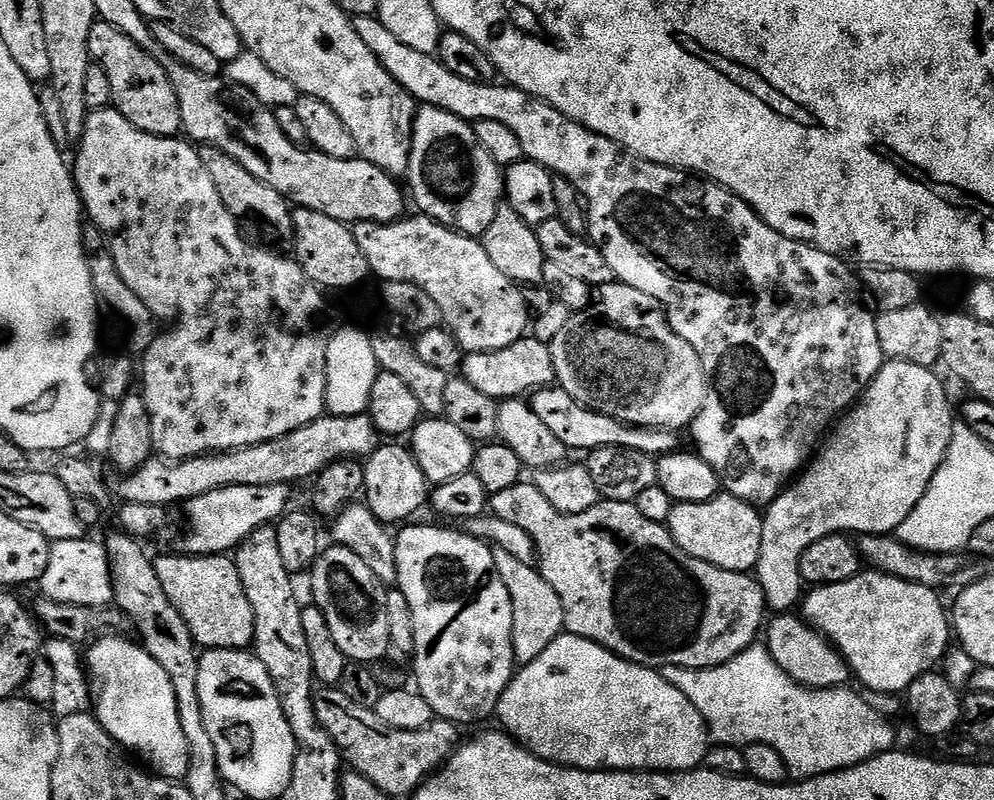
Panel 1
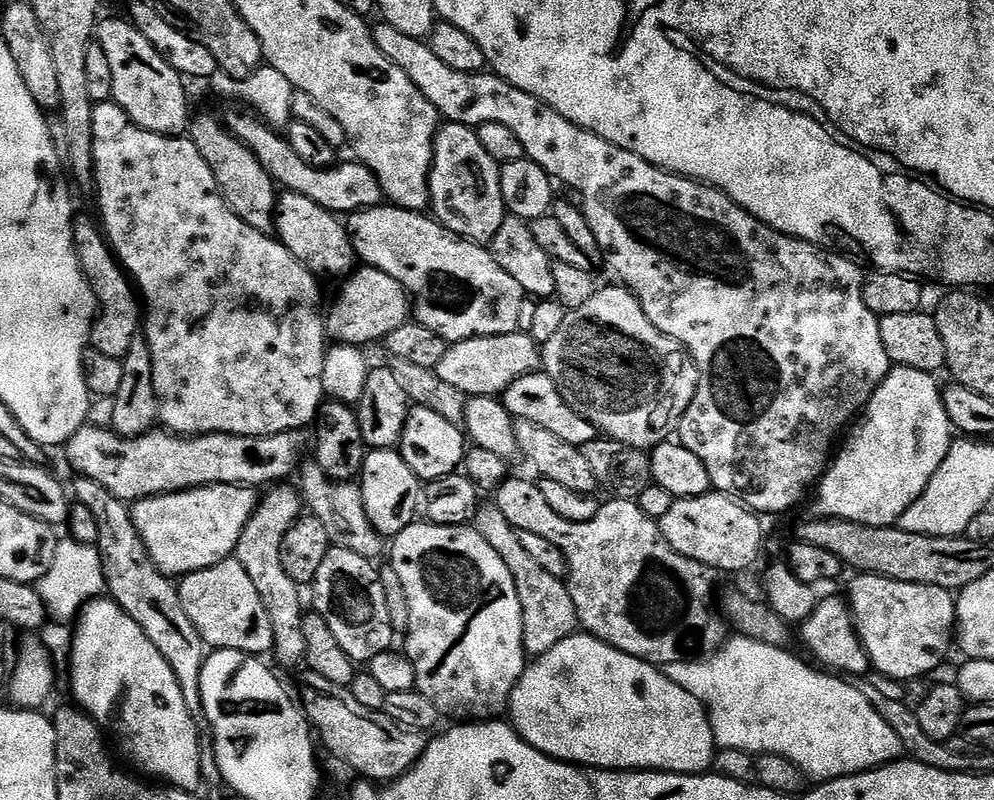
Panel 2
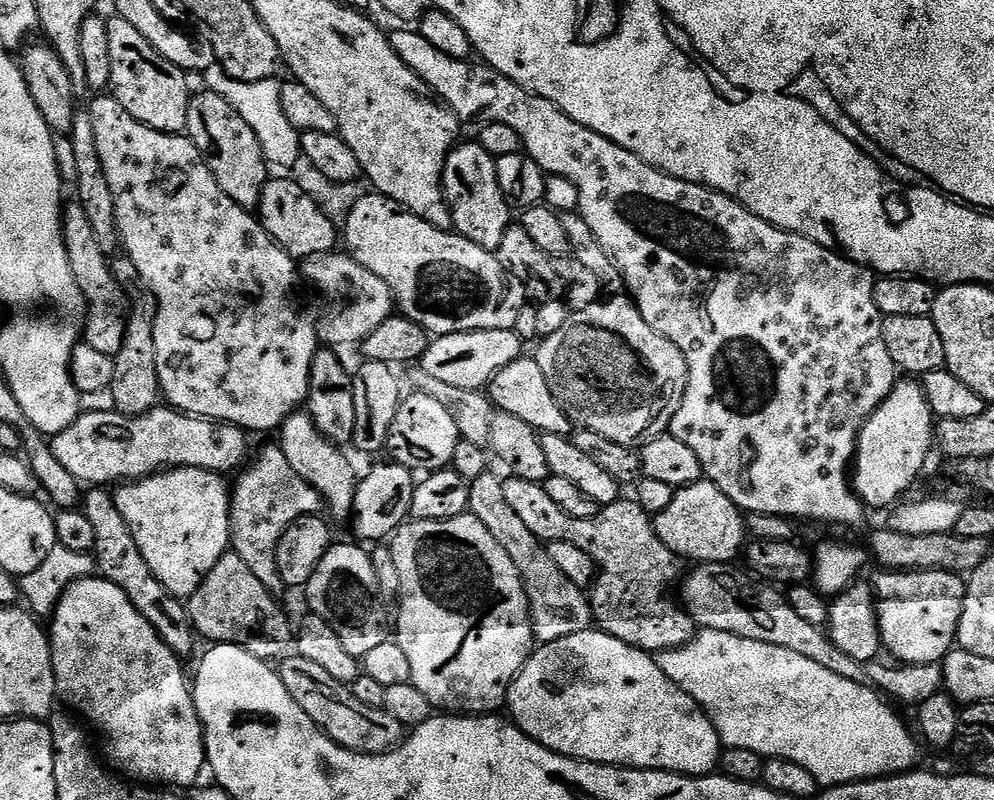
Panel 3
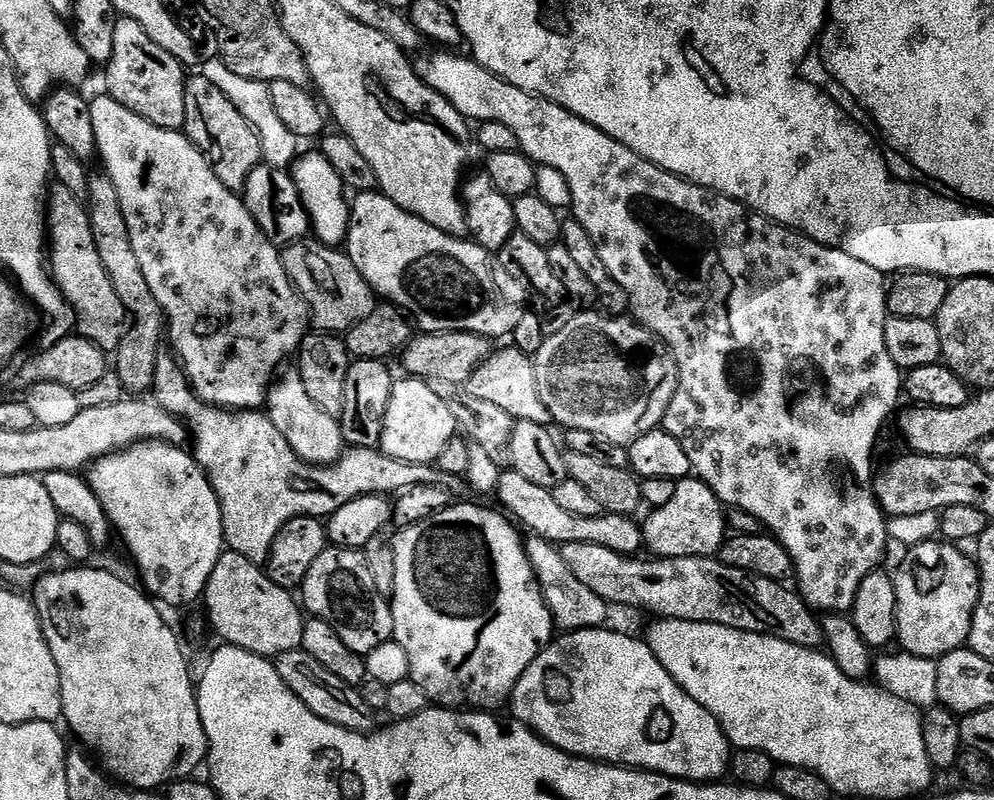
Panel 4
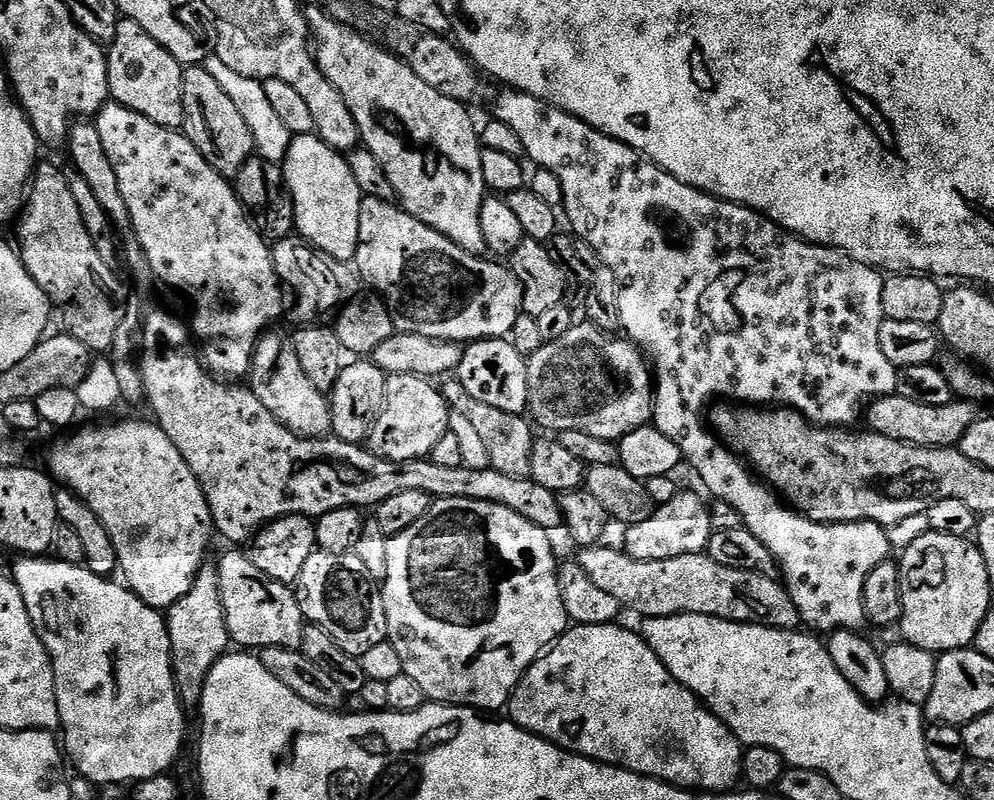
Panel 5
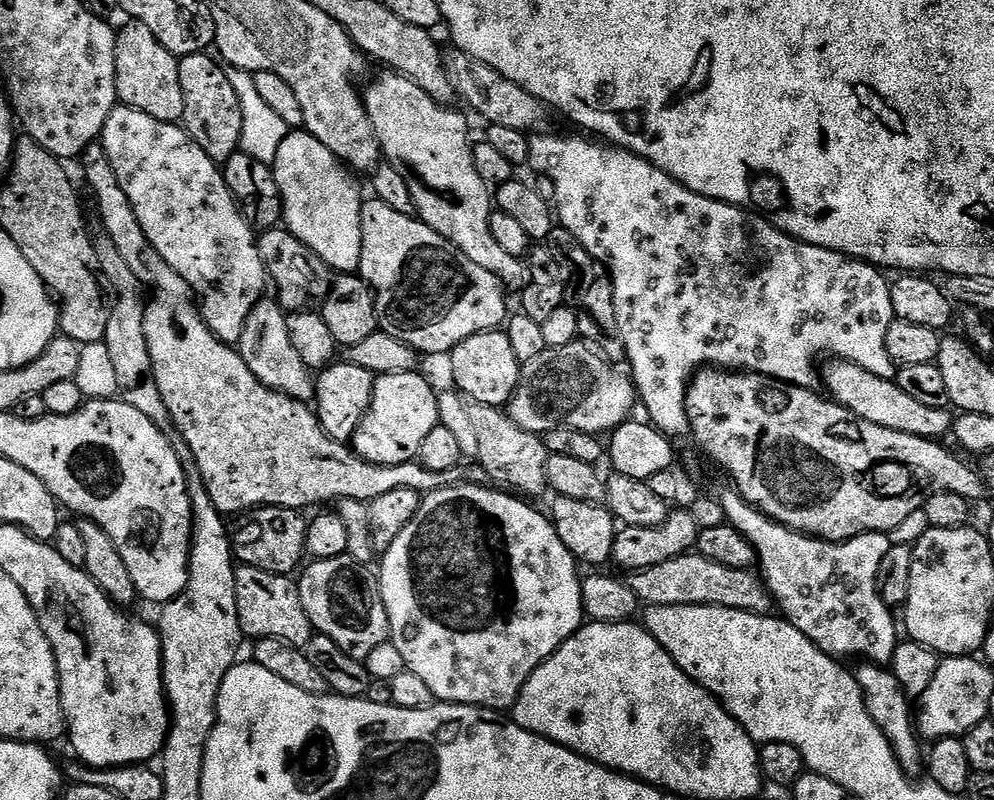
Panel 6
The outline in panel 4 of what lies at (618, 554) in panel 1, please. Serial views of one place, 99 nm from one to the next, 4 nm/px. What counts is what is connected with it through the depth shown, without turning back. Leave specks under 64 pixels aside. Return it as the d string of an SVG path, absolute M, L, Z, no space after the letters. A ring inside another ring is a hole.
M515 470L501 471L500 482L496 485L494 496L495 499L500 499L499 507L521 525L524 523L531 535L540 536L543 540L557 546L570 542L594 542L598 546L606 546L615 552L636 554L644 544L641 525L633 517L601 514L594 518L582 518L574 514L566 514L566 510L562 510L562 506L554 502L551 488L534 486L530 478L522 478L522 474L518 474Z

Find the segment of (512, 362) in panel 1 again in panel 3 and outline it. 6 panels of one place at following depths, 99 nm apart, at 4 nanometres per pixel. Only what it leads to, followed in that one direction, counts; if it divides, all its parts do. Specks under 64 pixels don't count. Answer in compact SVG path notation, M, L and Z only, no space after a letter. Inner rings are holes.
M478 330L437 336L431 341L422 361L422 371L450 386L483 389L510 362L521 359L520 340L515 331Z

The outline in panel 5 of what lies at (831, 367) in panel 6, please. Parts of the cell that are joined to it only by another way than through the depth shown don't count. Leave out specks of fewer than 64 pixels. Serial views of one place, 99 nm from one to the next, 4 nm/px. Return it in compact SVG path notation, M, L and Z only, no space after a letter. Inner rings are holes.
M893 394L875 397L867 405L866 420L867 416L867 427L879 436L894 438L903 444L915 444L917 448L951 448L959 445L966 430L970 430L978 418L978 408L959 398L946 406L918 406L918 402L910 402L910 398Z

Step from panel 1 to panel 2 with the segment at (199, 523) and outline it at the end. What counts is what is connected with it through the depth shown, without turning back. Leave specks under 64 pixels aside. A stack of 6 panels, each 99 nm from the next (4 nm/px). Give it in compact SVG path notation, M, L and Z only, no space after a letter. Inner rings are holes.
M207 484L205 488L149 496L146 500L135 501L130 511L154 566L169 578L183 578L229 559L235 553L238 538L242 538L242 530L254 514L257 503L255 488Z

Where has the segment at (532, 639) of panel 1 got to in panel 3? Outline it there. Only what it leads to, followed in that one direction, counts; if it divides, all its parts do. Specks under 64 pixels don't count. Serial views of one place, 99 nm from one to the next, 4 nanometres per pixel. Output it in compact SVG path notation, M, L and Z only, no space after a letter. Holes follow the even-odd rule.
M485 470L471 481L470 502L471 515L477 516L494 538L510 554L516 569L524 580L528 592L528 604L532 609L532 624L535 637L540 644L549 644L558 638L570 634L589 631L594 624L594 613L585 589L580 588L548 557L548 549L535 534L528 529L526 522L518 518L513 501L504 493L504 484L491 470Z

